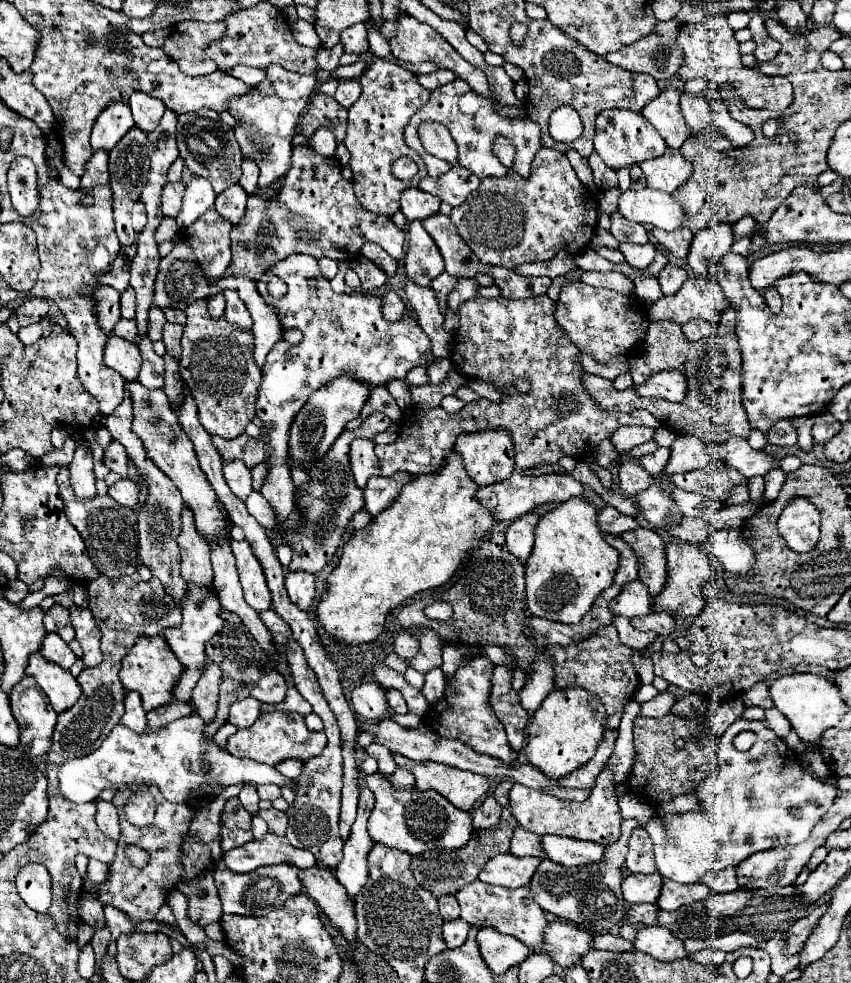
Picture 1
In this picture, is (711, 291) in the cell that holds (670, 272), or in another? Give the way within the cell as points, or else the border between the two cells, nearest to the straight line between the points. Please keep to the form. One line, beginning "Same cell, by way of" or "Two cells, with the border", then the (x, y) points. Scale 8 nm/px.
Two cells, with the border (664, 295), (672, 296), (673, 294), (676, 294), (681, 289), (681, 286), (683, 286), (685, 280), (688, 277)

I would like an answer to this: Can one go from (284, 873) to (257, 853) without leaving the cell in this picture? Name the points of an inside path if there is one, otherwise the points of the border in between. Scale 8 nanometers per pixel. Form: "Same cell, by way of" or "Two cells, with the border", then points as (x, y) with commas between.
Two cells, with the border (222, 859), (225, 866), (231, 872), (236, 872), (237, 874), (254, 872), (256, 869), (282, 864), (283, 862), (294, 864), (300, 869)

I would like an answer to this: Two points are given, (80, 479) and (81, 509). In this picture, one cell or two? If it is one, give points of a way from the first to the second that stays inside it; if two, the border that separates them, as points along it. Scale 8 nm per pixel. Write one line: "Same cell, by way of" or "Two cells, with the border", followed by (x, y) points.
Two cells, with the border (68, 466), (70, 470), (70, 485), (73, 489), (73, 492), (77, 496), (80, 496), (84, 499), (93, 499), (96, 498), (98, 495)

